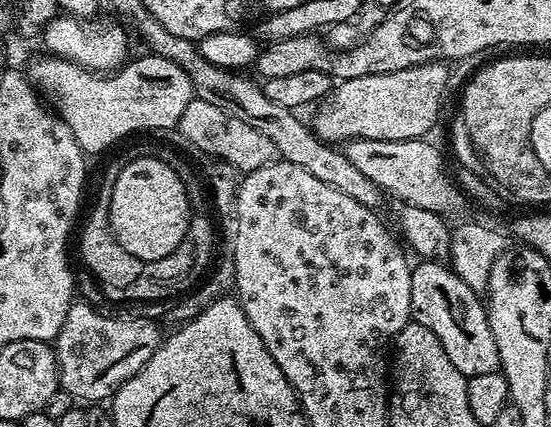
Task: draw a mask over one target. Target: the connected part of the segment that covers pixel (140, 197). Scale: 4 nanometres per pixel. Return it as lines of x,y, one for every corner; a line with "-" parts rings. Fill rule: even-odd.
160,156
137,158
127,161
123,171
119,171
119,179
115,180
114,190
111,191
111,203
109,204
109,222
111,231
130,255
141,262
163,259
163,255
171,255
179,243
183,243
183,235
187,235
191,206
189,196
183,187
183,179
175,175
175,171
167,163
163,163

